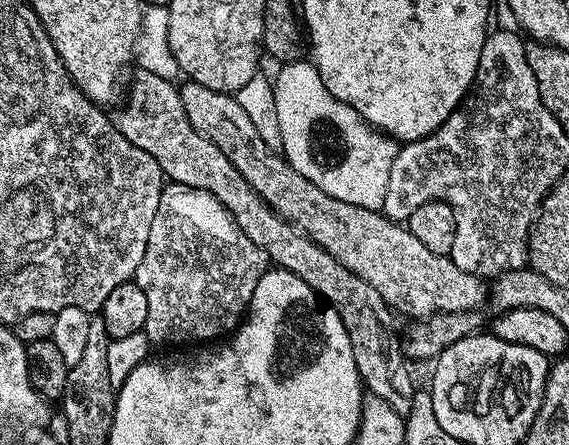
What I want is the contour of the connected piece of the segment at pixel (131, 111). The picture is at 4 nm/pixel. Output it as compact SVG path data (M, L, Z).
M138 68L136 72L137 74L133 77L133 105L122 104L117 117L115 113L117 130L131 143L135 143L139 151L147 151L147 155L151 155L151 159L159 163L162 174L170 182L202 189L215 195L215 199L223 203L223 207L233 216L233 221L247 235L247 239L251 239L255 247L264 251L276 268L286 269L289 273L299 275L299 279L303 279L307 287L315 290L317 296L343 319L343 327L347 327L347 335L355 351L355 367L361 376L362 386L370 394L379 396L392 410L397 411L399 416L405 418L411 411L415 386L413 386L413 377L409 374L410 362L406 358L402 338L393 330L394 310L386 305L383 295L379 295L379 291L375 291L375 287L371 287L367 279L359 279L355 271L347 271L347 267L343 267L343 263L339 263L335 255L327 255L323 247L315 244L308 235L296 229L289 221L283 220L266 201L262 200L251 185L243 179L243 175L235 171L231 159L227 159L227 155L223 155L223 151L219 151L219 147L215 147L211 139L203 139L203 135L199 135L199 131L191 127L191 119L187 119L187 113L183 111L181 94L174 82L159 79L159 75L151 75L151 71L146 69Z

